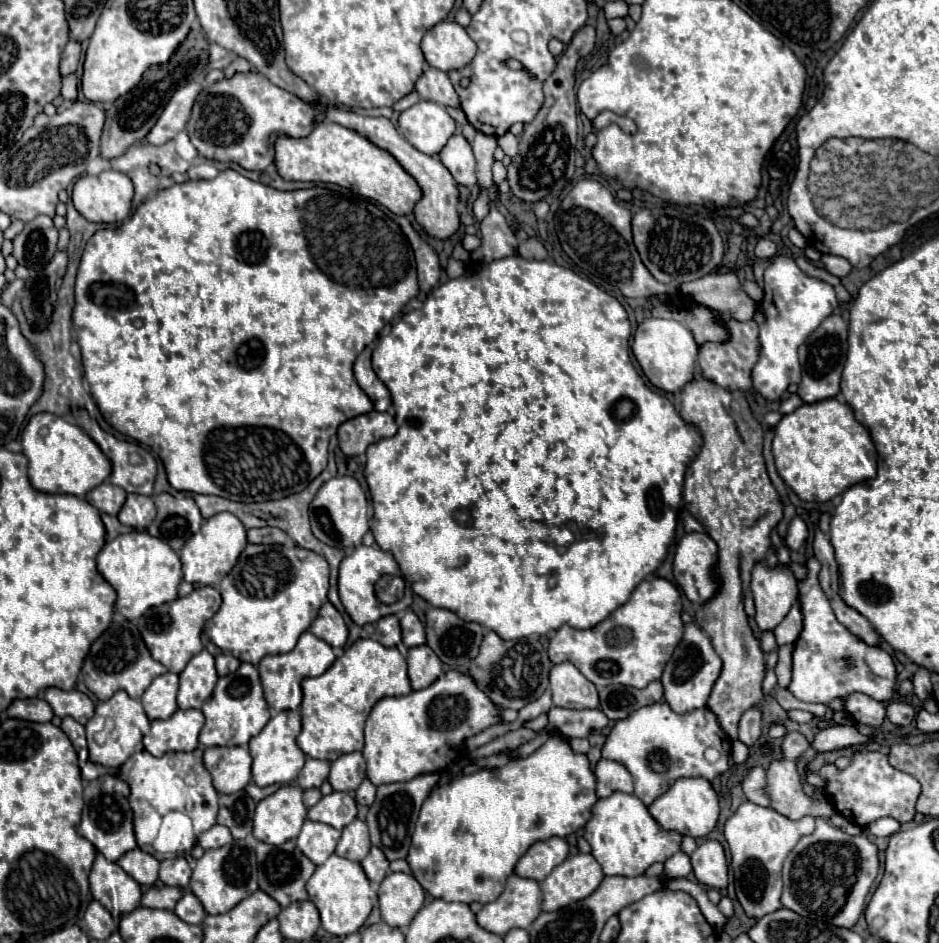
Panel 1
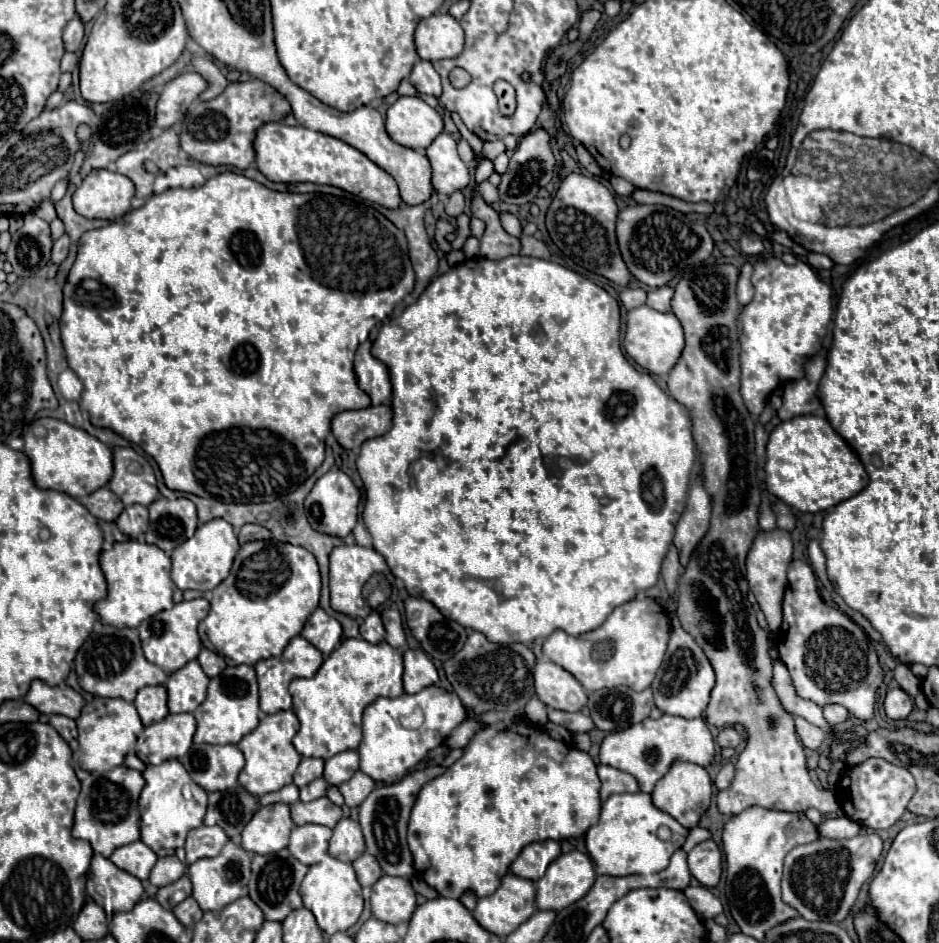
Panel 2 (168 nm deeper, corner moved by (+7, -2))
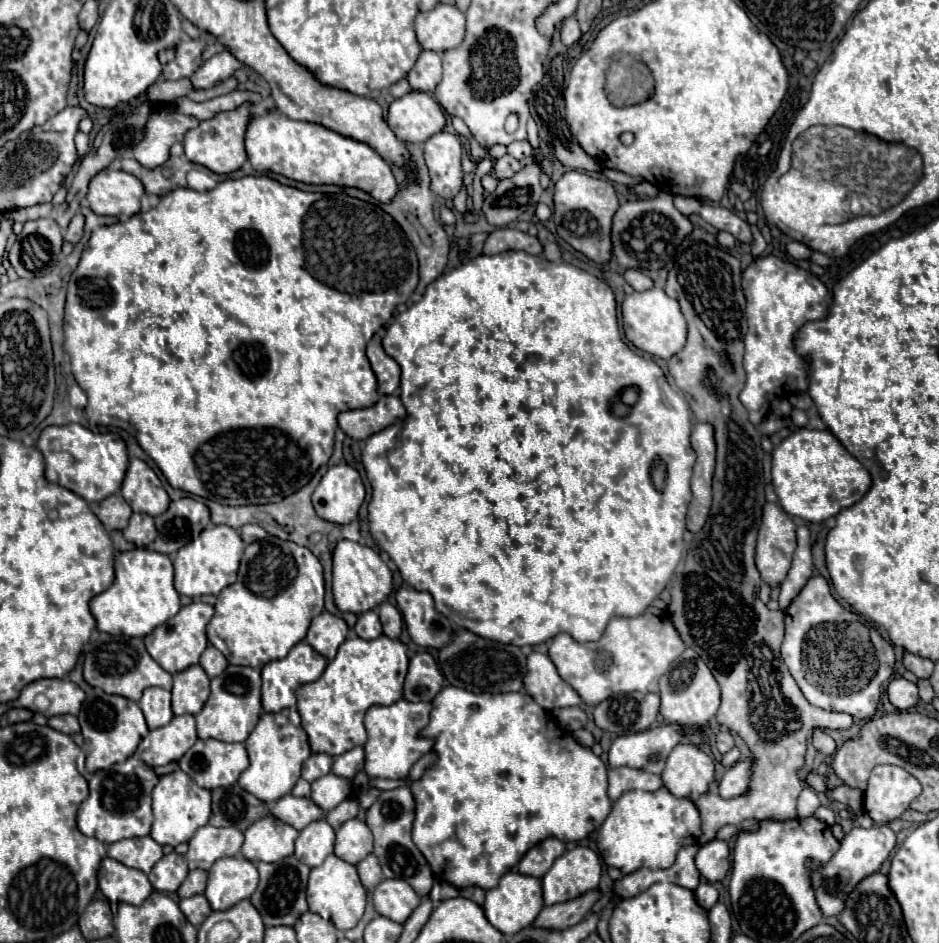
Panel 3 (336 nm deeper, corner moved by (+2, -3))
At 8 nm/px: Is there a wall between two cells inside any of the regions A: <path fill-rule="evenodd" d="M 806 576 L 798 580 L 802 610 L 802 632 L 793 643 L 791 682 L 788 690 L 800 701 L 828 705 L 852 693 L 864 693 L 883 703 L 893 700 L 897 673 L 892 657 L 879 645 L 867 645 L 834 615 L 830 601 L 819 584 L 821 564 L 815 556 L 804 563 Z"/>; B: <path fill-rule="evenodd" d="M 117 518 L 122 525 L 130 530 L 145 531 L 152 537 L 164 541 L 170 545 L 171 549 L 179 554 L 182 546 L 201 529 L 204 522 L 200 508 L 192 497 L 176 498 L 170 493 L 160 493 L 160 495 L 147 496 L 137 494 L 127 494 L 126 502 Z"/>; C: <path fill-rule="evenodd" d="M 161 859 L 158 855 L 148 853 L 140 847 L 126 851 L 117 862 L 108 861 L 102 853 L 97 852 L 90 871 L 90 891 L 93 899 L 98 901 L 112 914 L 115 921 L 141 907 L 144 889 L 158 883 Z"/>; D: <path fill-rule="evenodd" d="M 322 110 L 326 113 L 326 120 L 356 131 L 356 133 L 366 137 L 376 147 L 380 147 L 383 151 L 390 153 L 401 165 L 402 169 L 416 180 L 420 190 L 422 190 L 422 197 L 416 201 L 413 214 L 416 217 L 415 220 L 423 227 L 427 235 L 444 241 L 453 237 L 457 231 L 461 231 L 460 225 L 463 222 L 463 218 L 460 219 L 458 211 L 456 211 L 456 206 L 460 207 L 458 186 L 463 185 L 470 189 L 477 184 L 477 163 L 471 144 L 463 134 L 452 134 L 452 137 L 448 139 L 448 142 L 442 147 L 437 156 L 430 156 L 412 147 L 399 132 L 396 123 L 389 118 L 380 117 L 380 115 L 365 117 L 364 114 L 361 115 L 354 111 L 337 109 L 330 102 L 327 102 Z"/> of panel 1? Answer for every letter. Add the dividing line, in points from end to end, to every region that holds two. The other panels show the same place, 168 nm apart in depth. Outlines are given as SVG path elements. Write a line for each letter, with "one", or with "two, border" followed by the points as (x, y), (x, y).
A: one
B: two, border (153, 496), (152, 500), (156, 511), (147, 529)
C: two, border (117, 861), (136, 881), (145, 887)
D: two, border (437, 156), (448, 171), (458, 185)

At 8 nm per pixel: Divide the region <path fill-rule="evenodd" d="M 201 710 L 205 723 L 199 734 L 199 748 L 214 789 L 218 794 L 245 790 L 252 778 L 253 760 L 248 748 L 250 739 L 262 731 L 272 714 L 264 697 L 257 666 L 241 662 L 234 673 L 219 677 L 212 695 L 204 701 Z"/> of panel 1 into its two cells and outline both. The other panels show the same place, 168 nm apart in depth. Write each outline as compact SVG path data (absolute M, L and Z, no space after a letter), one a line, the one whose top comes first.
M241 662L234 673L219 677L212 695L204 701L201 710L205 717L205 723L199 734L201 746L247 748L250 739L262 731L272 714L264 697L257 666Z
M199 746L206 771L210 773L218 794L245 790L251 782L252 757L249 748L231 746Z

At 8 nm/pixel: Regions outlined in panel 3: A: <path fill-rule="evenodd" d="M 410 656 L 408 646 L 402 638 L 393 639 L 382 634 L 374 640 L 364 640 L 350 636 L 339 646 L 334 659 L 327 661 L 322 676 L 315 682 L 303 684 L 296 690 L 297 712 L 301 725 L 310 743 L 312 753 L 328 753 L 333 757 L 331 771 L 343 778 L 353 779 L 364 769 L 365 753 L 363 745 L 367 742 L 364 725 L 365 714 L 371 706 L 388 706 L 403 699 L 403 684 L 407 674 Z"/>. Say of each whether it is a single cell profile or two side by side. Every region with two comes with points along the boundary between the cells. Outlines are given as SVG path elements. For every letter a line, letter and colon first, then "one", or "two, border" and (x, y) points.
A: two, border (362, 746), (354, 745), (333, 757)

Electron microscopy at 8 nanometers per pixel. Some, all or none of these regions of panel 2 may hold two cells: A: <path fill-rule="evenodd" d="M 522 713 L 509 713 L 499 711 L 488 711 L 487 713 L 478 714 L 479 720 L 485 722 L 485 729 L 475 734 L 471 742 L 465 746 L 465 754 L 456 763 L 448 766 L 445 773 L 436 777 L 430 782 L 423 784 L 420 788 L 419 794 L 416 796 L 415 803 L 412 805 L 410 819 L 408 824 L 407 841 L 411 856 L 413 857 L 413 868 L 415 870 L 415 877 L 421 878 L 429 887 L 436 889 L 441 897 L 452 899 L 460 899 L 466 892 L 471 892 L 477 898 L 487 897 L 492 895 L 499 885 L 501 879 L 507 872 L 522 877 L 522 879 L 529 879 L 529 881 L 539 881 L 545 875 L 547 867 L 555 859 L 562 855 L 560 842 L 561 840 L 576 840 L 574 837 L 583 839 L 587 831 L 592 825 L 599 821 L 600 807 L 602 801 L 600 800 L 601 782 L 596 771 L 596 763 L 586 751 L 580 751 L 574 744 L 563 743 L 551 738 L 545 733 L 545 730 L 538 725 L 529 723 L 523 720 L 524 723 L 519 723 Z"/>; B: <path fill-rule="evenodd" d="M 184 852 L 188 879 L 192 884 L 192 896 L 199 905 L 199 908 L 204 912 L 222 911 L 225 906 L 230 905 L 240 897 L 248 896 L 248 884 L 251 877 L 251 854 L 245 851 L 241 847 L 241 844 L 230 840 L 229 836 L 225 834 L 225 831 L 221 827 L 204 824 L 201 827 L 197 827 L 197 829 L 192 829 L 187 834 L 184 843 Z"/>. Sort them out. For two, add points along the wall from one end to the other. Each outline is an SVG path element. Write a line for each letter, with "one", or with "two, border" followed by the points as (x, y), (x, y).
A: two, border (559, 842), (552, 838), (546, 838), (527, 844), (510, 863), (510, 871)
B: two, border (229, 840), (214, 856), (198, 858), (187, 866)

